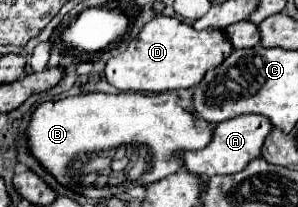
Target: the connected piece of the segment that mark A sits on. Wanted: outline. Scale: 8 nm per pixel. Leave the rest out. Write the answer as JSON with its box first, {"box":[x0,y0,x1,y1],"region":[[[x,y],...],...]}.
{"box":[184,115,272,179],"region":[[[242,115],[242,117],[234,117],[230,121],[222,121],[222,123],[214,125],[212,141],[204,149],[184,153],[184,169],[188,173],[198,175],[200,179],[220,175],[220,173],[222,175],[238,173],[248,165],[248,161],[252,161],[260,155],[264,139],[270,131],[272,131],[270,121],[260,115]]]}

